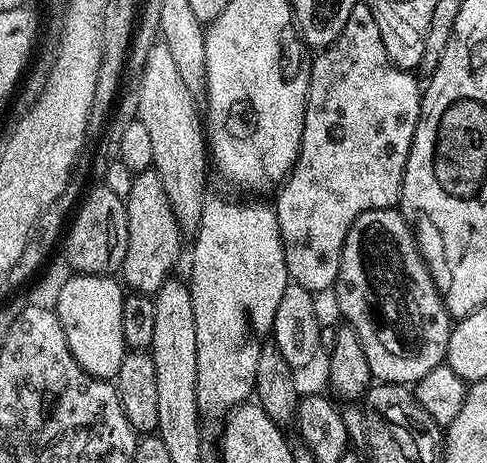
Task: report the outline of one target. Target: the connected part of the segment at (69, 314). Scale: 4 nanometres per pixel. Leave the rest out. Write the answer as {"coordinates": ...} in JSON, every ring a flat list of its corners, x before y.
{"coordinates":[[73,273,60,286,54,309,62,324,66,344,74,360,95,378,115,379,126,353,122,336,122,308,126,290,115,277,105,274]]}

